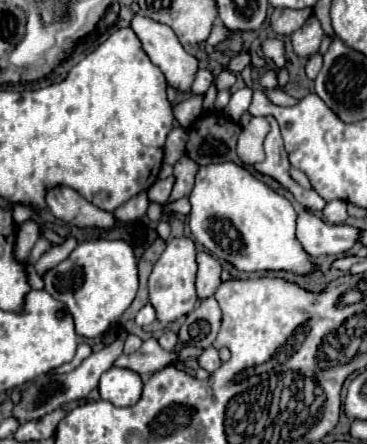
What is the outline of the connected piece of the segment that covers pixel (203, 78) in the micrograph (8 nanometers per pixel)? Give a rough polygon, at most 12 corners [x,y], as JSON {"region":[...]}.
{"region":[[198,70],[192,92],[204,96],[212,86],[210,70]]}

